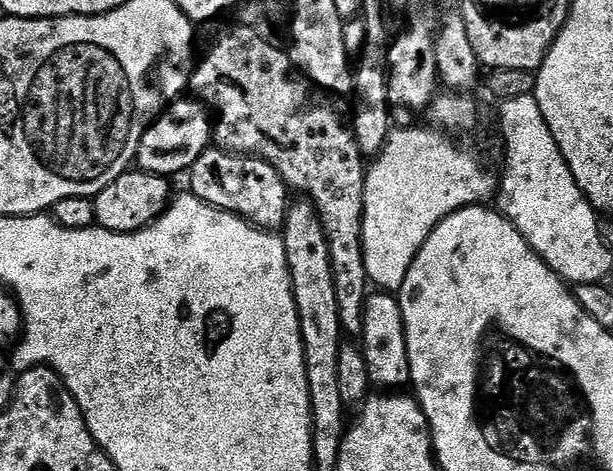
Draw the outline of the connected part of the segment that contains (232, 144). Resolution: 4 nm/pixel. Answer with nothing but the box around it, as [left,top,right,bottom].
[190,21,370,335]

